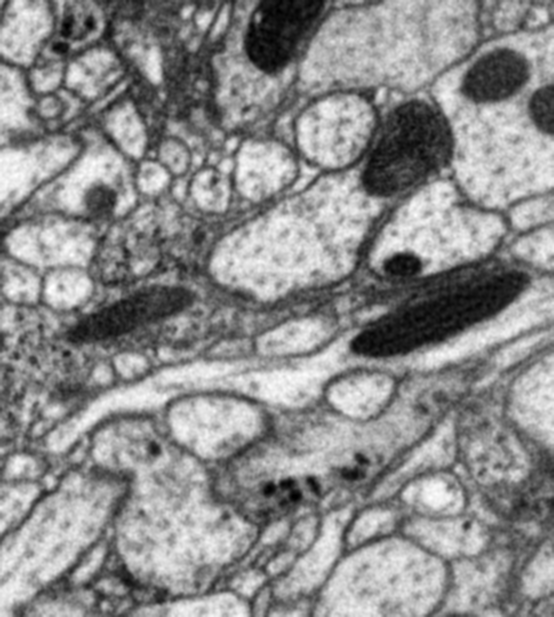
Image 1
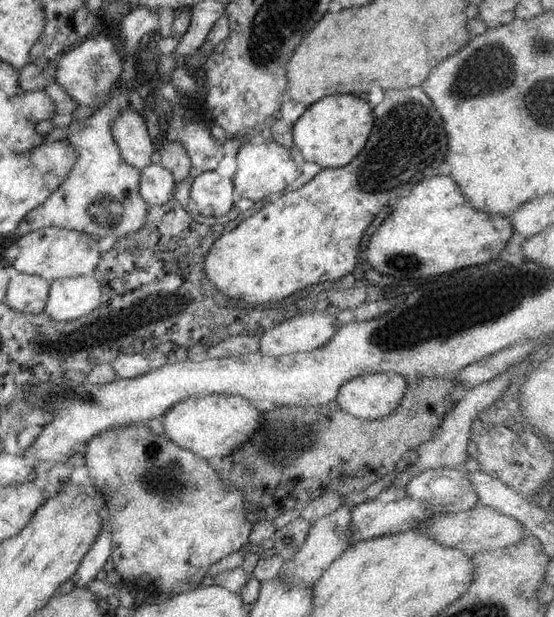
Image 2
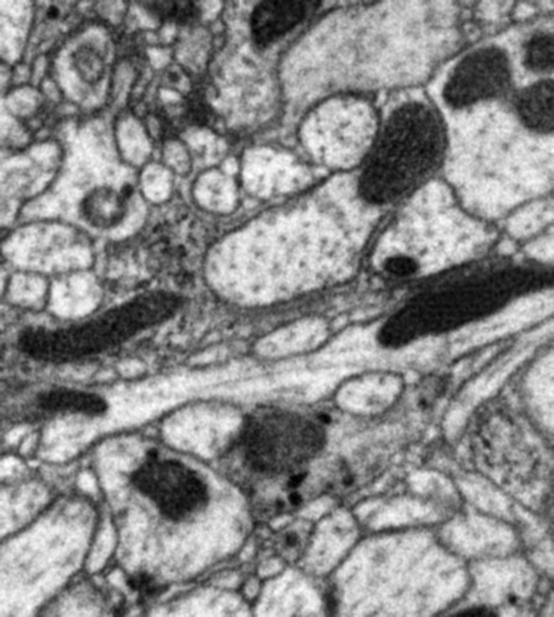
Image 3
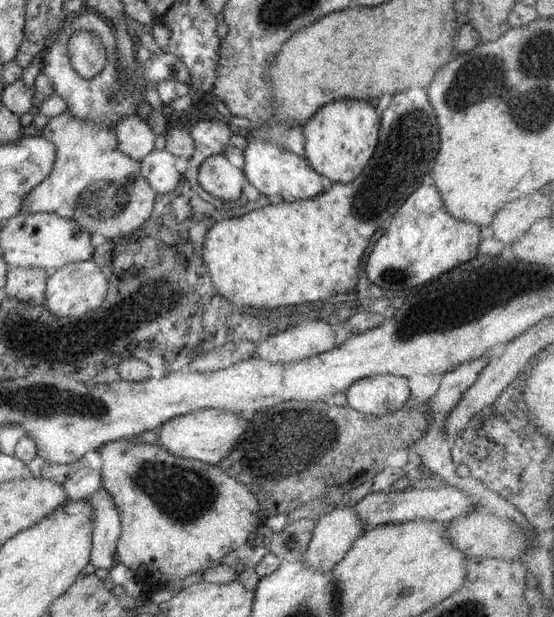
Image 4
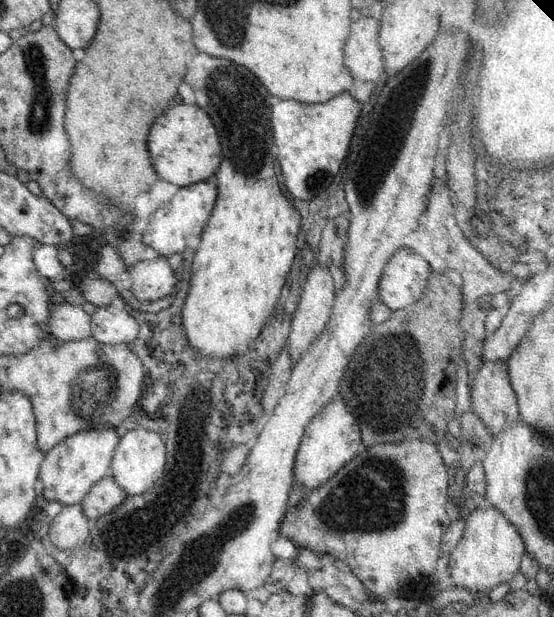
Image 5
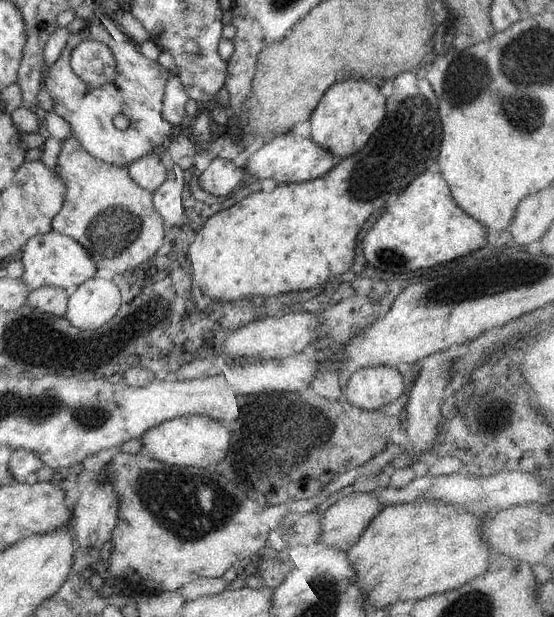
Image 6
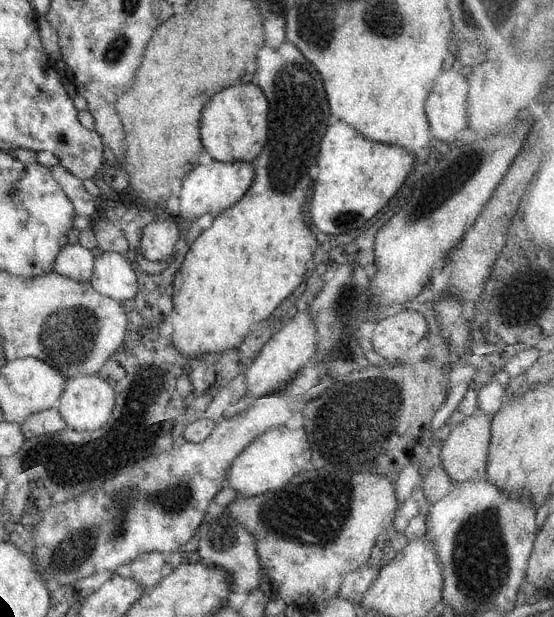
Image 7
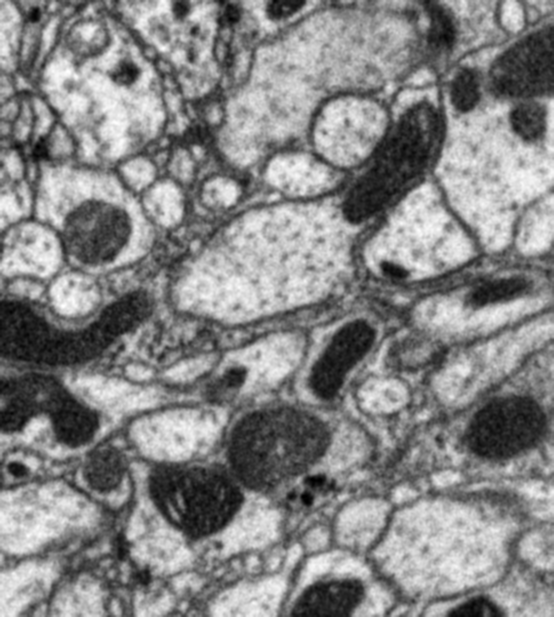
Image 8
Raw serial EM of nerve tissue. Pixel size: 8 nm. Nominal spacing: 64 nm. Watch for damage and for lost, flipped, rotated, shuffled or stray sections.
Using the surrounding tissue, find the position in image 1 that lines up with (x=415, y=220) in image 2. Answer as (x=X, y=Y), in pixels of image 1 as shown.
(x=411, y=223)

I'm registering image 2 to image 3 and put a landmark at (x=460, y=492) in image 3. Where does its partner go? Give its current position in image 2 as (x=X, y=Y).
(x=469, y=490)

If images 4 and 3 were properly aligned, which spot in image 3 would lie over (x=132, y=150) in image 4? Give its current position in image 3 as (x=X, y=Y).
(x=131, y=162)

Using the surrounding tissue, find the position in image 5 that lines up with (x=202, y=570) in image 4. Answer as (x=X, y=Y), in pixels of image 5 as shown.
(x=443, y=538)

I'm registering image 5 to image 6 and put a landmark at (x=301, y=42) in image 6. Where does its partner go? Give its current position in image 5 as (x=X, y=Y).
(x=85, y=133)

